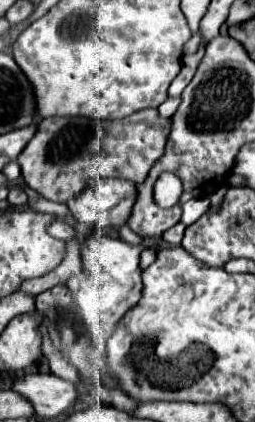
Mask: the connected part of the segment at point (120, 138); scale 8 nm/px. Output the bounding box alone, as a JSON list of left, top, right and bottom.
[17,108,171,202]

